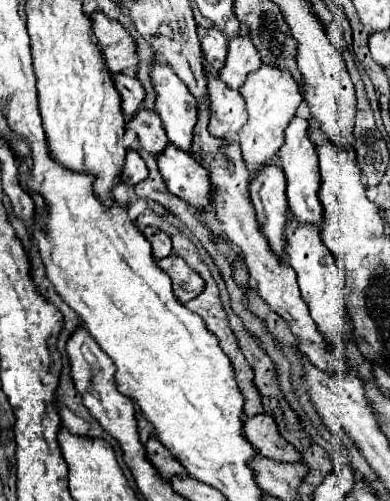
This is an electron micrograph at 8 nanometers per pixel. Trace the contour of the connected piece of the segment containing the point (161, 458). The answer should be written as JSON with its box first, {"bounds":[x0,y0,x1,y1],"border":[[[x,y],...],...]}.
{"bounds":[147,434,185,480],"border":[[[153,434],[147,440],[147,456],[149,460],[157,466],[157,470],[161,472],[161,476],[165,476],[165,480],[171,480],[171,476],[179,474],[185,476],[185,468],[181,468],[181,464],[177,462],[177,458],[159,442],[159,438]]]}

